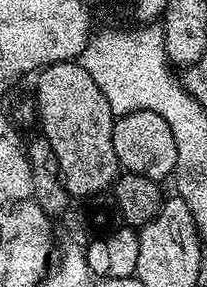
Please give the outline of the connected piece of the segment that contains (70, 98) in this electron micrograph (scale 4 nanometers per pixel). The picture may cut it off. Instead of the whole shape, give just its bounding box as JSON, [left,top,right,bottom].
[34,61,122,199]

